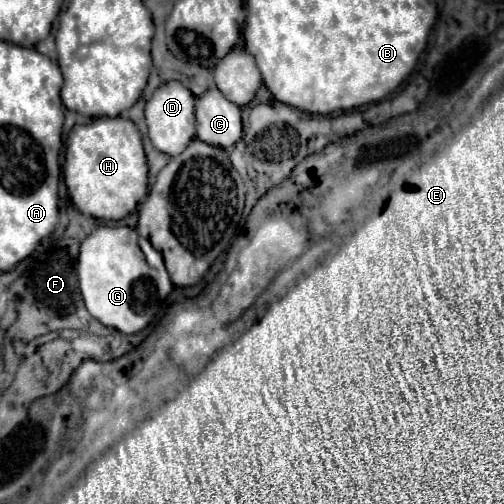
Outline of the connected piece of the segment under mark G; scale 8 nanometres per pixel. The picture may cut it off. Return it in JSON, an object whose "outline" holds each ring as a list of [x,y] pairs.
{"outline":[[[100,225],[96,227],[82,243],[80,243],[80,255],[78,255],[78,283],[80,293],[84,297],[88,313],[98,319],[106,327],[114,327],[126,335],[142,331],[152,319],[154,313],[158,313],[160,305],[172,291],[172,281],[166,273],[160,273],[158,269],[150,267],[144,259],[144,253],[138,247],[138,233],[130,227],[110,227]]]}

